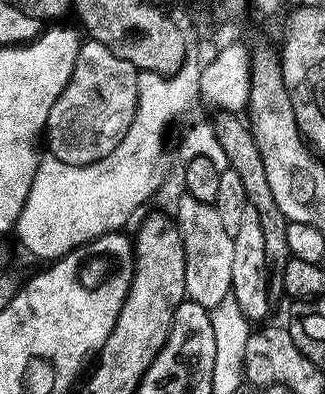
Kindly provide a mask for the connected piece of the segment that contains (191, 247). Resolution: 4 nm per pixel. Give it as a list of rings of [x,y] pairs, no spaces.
[[[190,199],[184,201],[184,205],[179,209],[177,224],[179,233],[183,236],[187,297],[201,303],[201,307],[210,311],[231,292],[233,237],[225,231],[225,223],[221,223],[221,215],[215,210],[214,205]]]

